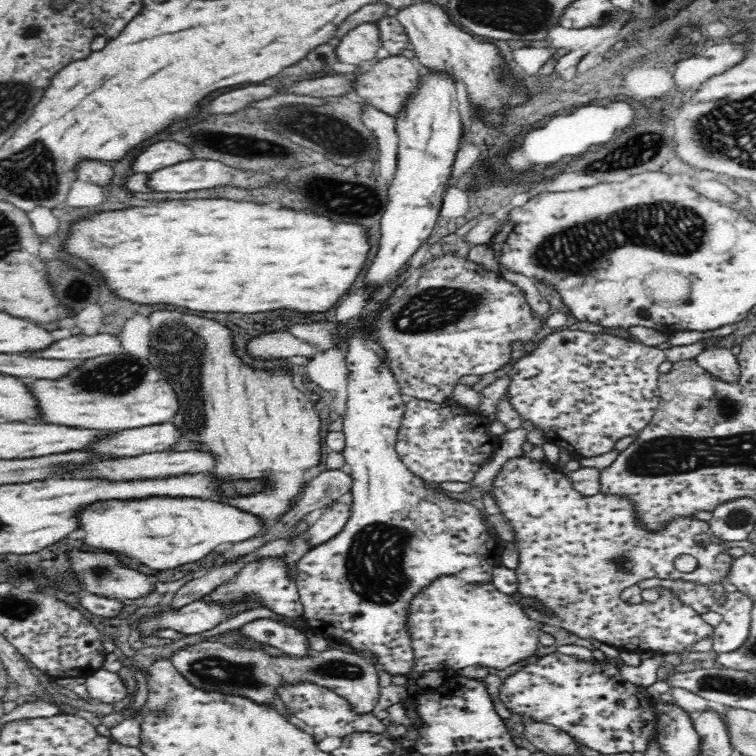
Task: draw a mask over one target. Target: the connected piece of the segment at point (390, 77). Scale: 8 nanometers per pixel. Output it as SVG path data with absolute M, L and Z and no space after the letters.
M389 55L388 58L382 58L382 60L372 64L370 69L366 69L368 72L364 72L364 74L360 72L360 76L354 80L353 89L370 106L375 106L378 110L390 116L396 116L400 112L402 104L408 100L418 87L421 76L420 72L416 70L417 67L403 55Z

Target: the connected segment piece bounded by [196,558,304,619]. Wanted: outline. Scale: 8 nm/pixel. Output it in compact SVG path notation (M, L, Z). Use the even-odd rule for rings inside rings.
M277 558L272 560L254 561L242 568L242 572L232 581L220 584L212 592L201 596L196 602L204 602L211 606L219 606L223 610L242 606L242 604L257 604L261 608L266 608L277 615L290 619L300 619L304 615L304 606L300 601L297 584L293 582L289 569Z

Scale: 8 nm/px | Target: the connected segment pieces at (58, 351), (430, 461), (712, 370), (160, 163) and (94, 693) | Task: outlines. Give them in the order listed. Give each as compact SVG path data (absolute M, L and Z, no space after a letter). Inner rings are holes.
M80 331L73 333L66 340L58 340L50 347L42 350L22 353L32 357L62 360L84 360L90 361L94 356L100 354L122 353L121 342L110 334L84 335Z
M413 398L405 404L394 449L416 476L430 484L438 485L446 480L469 482L494 456L498 437L488 433L488 424L485 417L473 414L452 399L437 403Z
M716 346L704 349L697 356L696 362L710 375L726 383L737 381L741 375L737 356L726 348Z
M166 139L166 142L156 142L140 150L131 160L130 169L132 174L152 173L188 159L192 159L190 148Z
M98 669L90 677L86 677L86 690L95 701L112 704L126 697L126 688L114 672Z

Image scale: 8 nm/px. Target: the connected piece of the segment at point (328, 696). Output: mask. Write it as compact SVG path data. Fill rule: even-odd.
M312 681L282 683L280 686L276 686L276 694L287 705L289 714L300 718L312 730L316 742L320 742L326 736L344 738L356 731L385 733L387 722L376 719L372 713L365 715L354 713L352 706L345 698L325 686L312 683Z

